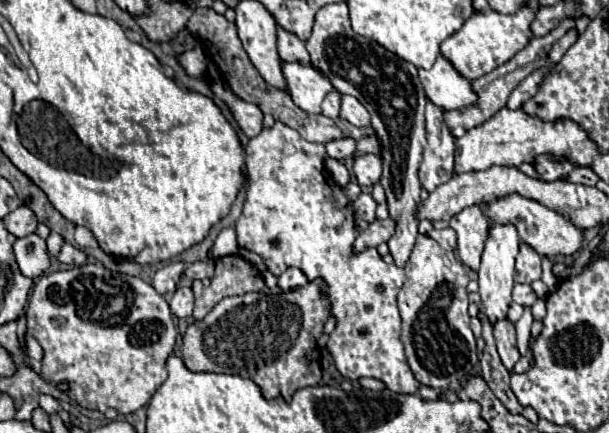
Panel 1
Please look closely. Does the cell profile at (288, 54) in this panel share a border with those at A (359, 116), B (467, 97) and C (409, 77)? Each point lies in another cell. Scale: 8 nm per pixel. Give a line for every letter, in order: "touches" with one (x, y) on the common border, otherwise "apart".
A: apart
B: apart
C: touches (308, 51)

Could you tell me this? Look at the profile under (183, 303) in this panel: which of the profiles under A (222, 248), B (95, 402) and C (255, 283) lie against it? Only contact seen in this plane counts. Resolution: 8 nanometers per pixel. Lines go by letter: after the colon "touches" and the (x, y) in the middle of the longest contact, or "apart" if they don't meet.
A: apart
B: touches (170, 308)
C: touches (193, 302)

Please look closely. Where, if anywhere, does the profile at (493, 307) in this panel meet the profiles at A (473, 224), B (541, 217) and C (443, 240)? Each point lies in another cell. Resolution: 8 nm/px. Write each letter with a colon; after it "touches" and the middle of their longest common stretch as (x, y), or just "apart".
A: touches (484, 245)
B: touches (509, 224)
C: apart

